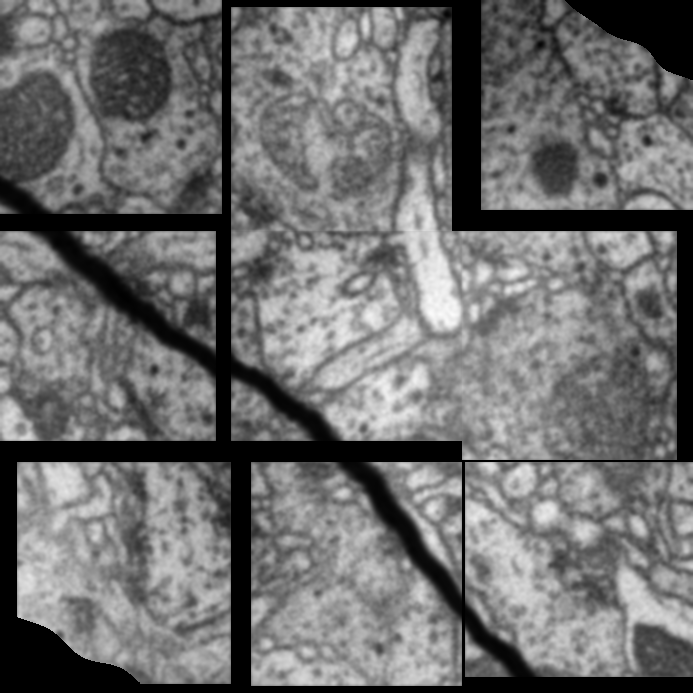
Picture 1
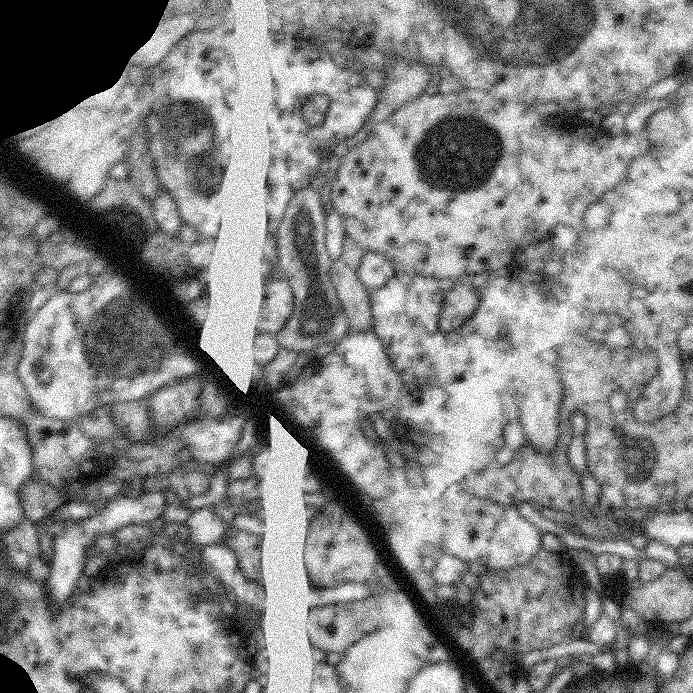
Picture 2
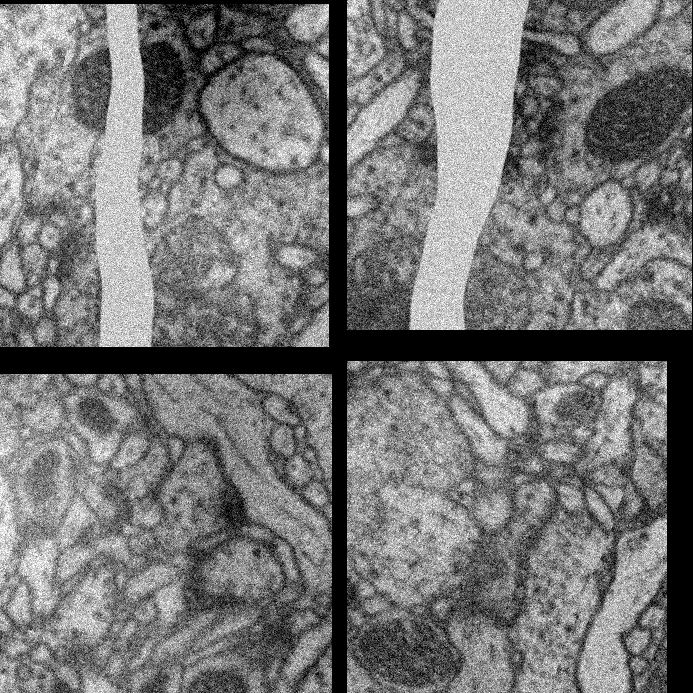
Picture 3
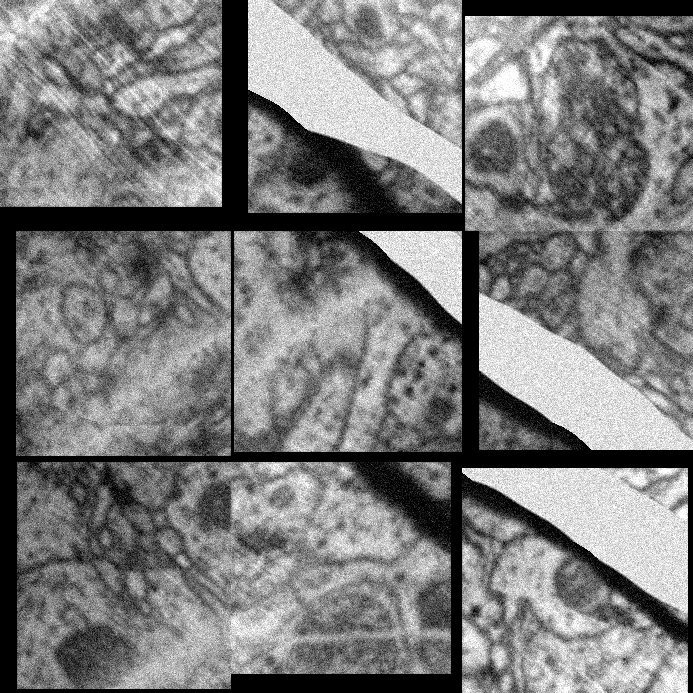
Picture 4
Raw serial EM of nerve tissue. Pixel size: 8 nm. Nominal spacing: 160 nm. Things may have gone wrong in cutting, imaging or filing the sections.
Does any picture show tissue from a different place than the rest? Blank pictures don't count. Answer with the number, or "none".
none

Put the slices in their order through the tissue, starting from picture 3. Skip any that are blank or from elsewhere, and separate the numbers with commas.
3, 1, 2, 4

